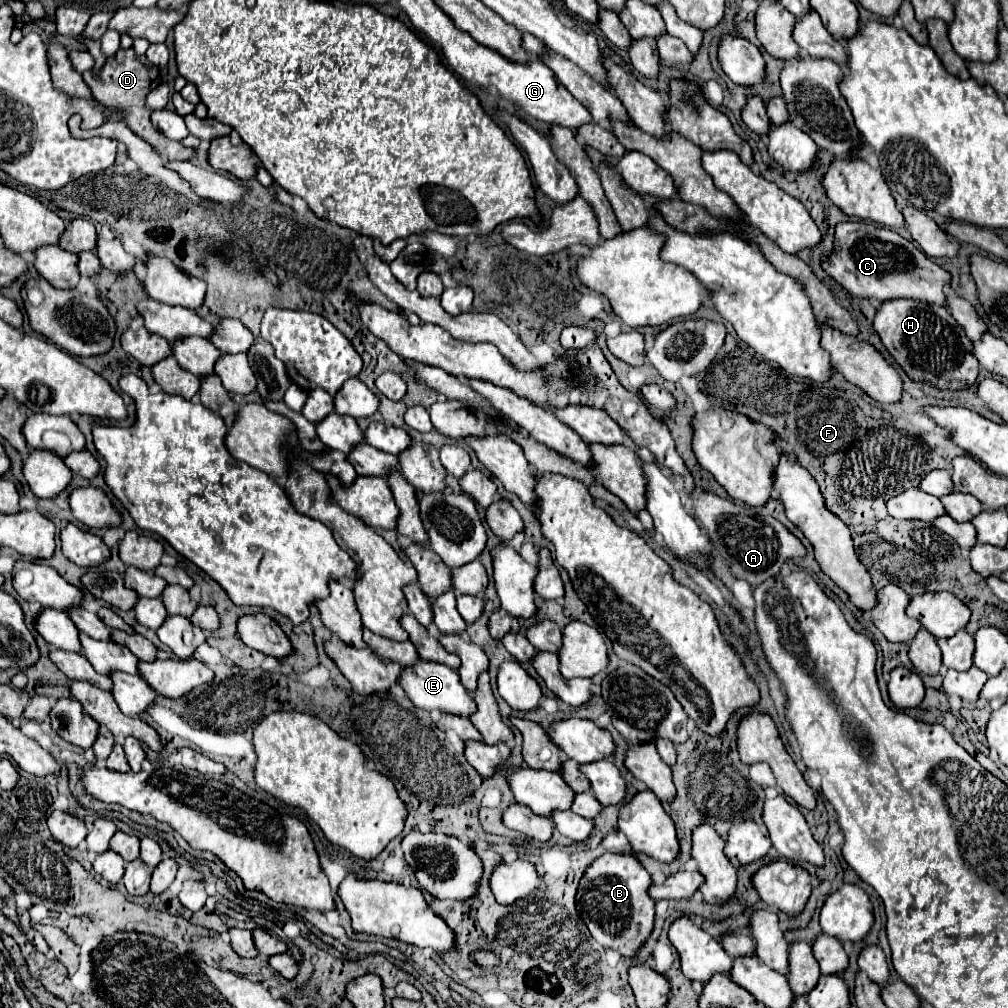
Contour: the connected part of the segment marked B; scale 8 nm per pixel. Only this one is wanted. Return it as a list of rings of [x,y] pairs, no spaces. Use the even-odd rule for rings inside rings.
[[[602,854],[588,864],[578,884],[576,910],[592,938],[626,958],[634,958],[654,926],[654,900],[648,896],[650,884],[650,874],[632,854]]]

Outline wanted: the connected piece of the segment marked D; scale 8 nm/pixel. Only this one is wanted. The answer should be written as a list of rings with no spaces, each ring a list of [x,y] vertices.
[[[118,48],[116,54],[108,56],[106,64],[98,70],[98,78],[94,78],[94,72],[92,72],[92,70],[84,72],[82,76],[84,76],[84,82],[88,84],[92,96],[94,96],[100,104],[104,104],[104,106],[108,106],[108,108],[120,110],[120,112],[126,116],[128,128],[130,128],[132,132],[136,132],[140,138],[144,138],[148,144],[152,144],[158,154],[166,156],[168,160],[190,160],[190,158],[192,158],[194,150],[184,148],[180,142],[172,142],[172,140],[164,138],[164,136],[152,126],[152,120],[150,120],[152,110],[146,106],[146,96],[148,96],[150,90],[154,90],[154,88],[162,82],[162,80],[160,80],[160,70],[158,70],[152,62],[148,62],[144,56],[142,56],[142,58],[136,56],[134,48],[128,48],[128,50]]]

